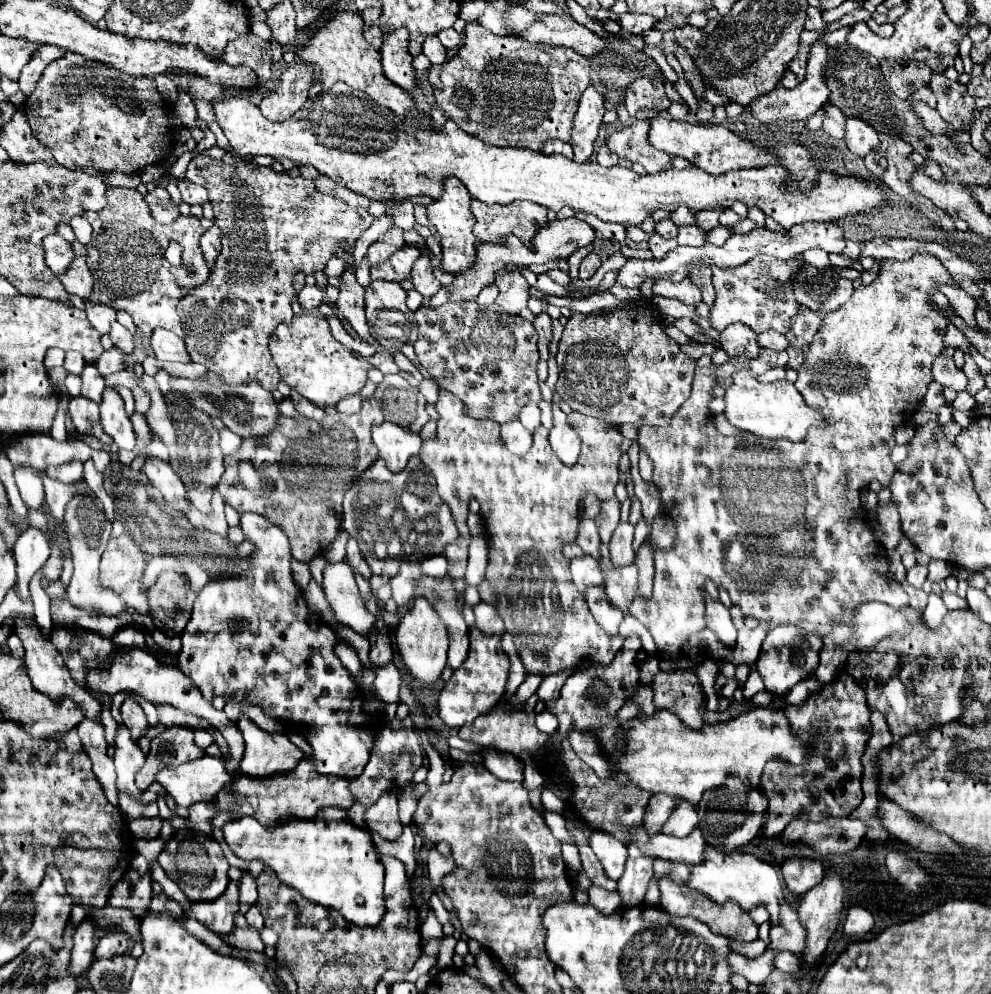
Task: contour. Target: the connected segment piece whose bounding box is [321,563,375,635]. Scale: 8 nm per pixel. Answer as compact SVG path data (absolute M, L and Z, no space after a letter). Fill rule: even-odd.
M327 563L323 569L321 587L325 591L329 607L341 625L349 625L361 635L367 635L371 631L375 615L365 609L353 569L347 563Z

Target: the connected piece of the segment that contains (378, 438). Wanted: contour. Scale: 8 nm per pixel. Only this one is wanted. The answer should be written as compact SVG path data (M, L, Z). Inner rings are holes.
M381 423L373 429L373 443L377 445L381 459L387 463L387 467L397 473L403 471L413 455L421 449L421 437L409 433L407 429L395 425L395 423Z

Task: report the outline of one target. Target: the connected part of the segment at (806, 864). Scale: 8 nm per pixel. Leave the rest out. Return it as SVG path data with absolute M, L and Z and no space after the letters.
M789 859L781 865L783 881L793 897L805 895L825 877L825 867L821 861L813 859Z

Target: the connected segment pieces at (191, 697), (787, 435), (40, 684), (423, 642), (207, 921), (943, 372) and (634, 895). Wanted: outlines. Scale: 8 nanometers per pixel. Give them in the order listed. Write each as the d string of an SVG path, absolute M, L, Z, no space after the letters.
M125 649L123 653L117 653L111 659L113 659L111 669L95 669L95 671L89 671L89 675L87 675L87 685L95 695L113 697L115 693L121 693L121 691L135 693L135 695L141 695L143 699L147 699L155 705L169 703L169 705L177 707L179 711L193 713L197 717L205 717L227 739L231 759L225 761L225 771L229 771L229 775L233 779L237 775L241 775L239 763L241 763L241 755L243 755L243 737L241 737L237 725L225 717L225 713L217 711L207 699L203 699L203 695L195 683L189 683L189 679L185 679L185 675L181 675L181 671L177 671L175 667L169 667L163 661L159 661L153 655L139 651L139 649Z
M749 369L735 371L731 375L733 383L725 387L725 417L731 425L741 431L749 431L757 437L767 439L789 439L789 441L803 441L807 429L813 425L823 425L821 413L807 407L801 393L789 381L773 381L773 383L759 383Z
M19 623L15 627L15 635L23 641L25 645L25 665L27 665L27 675L33 683L33 687L37 687L37 691L41 691L43 695L49 695L49 699L73 699L75 703L81 703L81 709L85 711L85 719L89 721L101 721L101 703L83 687L79 687L71 675L69 669L63 663L63 657L57 653L57 649L53 647L53 643L49 639L43 637L43 633L35 627L35 625L27 625L27 623Z
M419 597L413 605L411 611L407 611L399 623L399 627L395 629L395 639L397 639L397 649L401 653L401 659L405 663L405 667L411 671L411 675L423 683L435 683L445 665L447 665L447 647L449 647L449 635L445 625L441 623L437 611L433 609L433 605Z
M231 881L225 895L221 895L211 903L191 903L189 907L183 909L183 913L185 917L197 919L217 935L227 935L233 929L233 915L239 909L237 897L239 897L239 887L237 883Z
M938 357L932 365L933 379L943 387L950 387L957 393L965 391L967 379L950 357Z
M629 845L629 857L625 863L625 873L619 879L619 895L623 907L635 907L643 903L643 895L647 891L649 879L645 879L645 873L651 875L653 861L645 855L639 855L639 849L635 845Z

